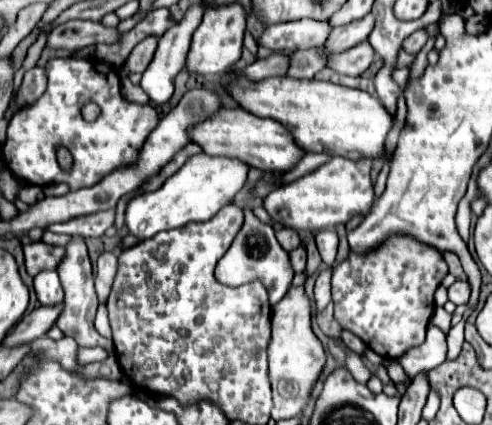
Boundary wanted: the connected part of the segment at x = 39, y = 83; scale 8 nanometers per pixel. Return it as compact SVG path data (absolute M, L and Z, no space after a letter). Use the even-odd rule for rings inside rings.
M34 67L34 69L26 71L22 87L20 87L18 97L16 97L20 107L26 107L26 105L34 103L44 93L44 89L46 89L44 77L46 77L46 69L42 69L42 67Z

